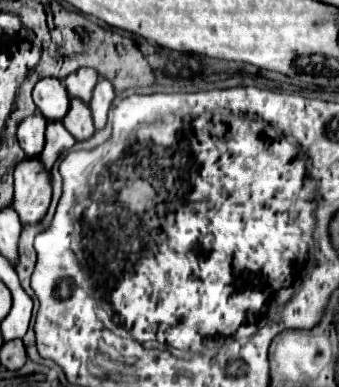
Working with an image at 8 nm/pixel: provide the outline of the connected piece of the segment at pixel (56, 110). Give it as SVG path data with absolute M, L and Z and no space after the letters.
M42 78L34 86L34 102L48 120L62 120L68 112L70 96L58 78Z

